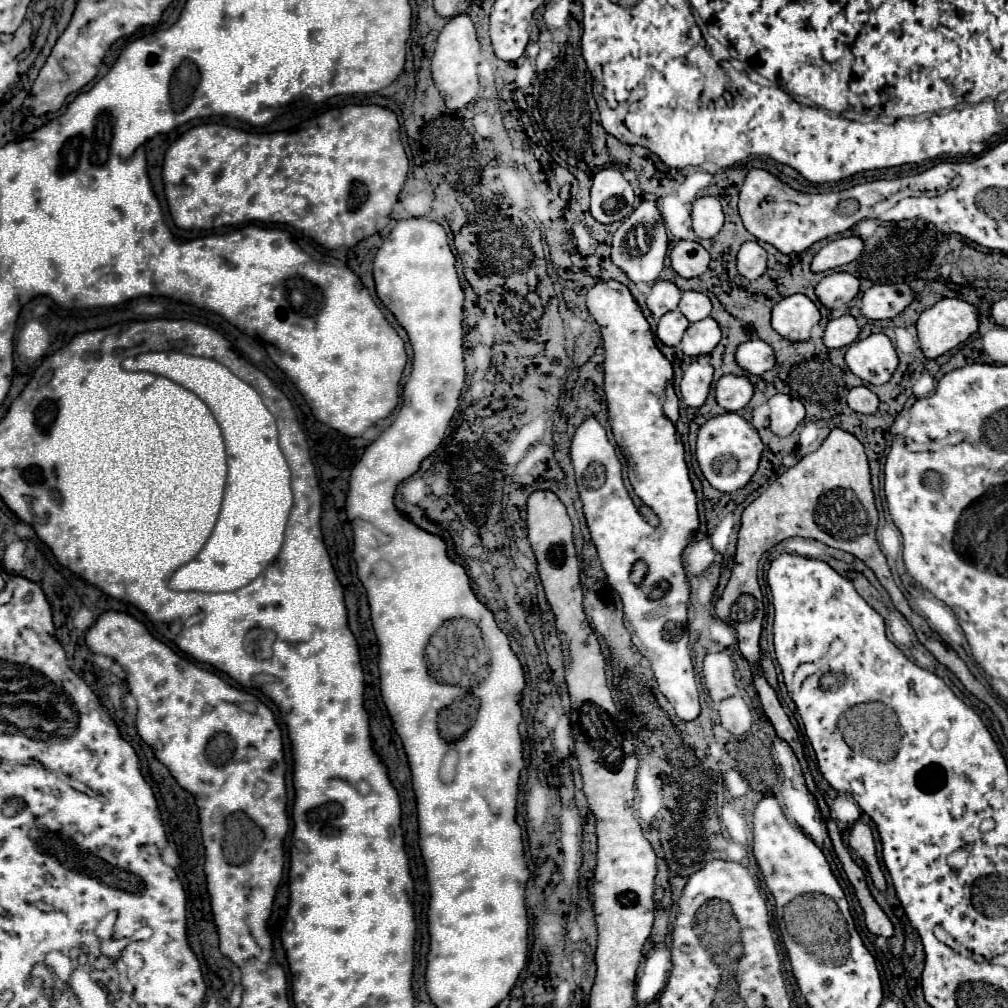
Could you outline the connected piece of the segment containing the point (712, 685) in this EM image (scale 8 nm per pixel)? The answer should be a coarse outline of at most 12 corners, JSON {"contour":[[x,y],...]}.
{"contour":[[707,654],[703,678],[713,702],[735,696],[733,660]]}

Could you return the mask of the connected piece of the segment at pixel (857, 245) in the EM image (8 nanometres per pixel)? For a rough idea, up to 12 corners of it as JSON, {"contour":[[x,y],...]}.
{"contour":[[843,236],[825,244],[811,272],[827,272],[859,258],[863,242]]}

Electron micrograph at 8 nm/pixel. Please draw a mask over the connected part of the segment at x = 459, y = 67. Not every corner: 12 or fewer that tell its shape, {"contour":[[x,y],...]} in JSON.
{"contour":[[469,16],[437,38],[431,74],[445,106],[479,92],[481,46]]}

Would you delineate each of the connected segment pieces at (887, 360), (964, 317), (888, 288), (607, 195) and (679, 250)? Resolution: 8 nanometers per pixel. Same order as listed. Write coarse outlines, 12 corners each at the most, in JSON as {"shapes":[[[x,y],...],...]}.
{"shapes":[[[885,334],[857,340],[845,352],[855,376],[879,386],[899,358]],[[945,298],[917,320],[927,358],[977,330],[975,306]],[[877,284],[861,298],[861,314],[887,320],[913,302],[907,284]],[[617,168],[591,184],[591,216],[623,222],[635,194]],[[695,240],[671,248],[671,268],[681,278],[701,276],[709,252]]]}

